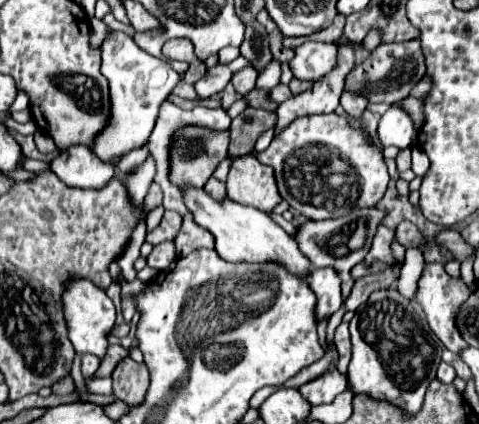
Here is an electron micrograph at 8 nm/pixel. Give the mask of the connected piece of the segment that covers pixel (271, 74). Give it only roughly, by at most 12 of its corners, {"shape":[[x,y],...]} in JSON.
{"shape":[[272,61],[258,75],[258,89],[270,91],[280,83],[280,63]]}

